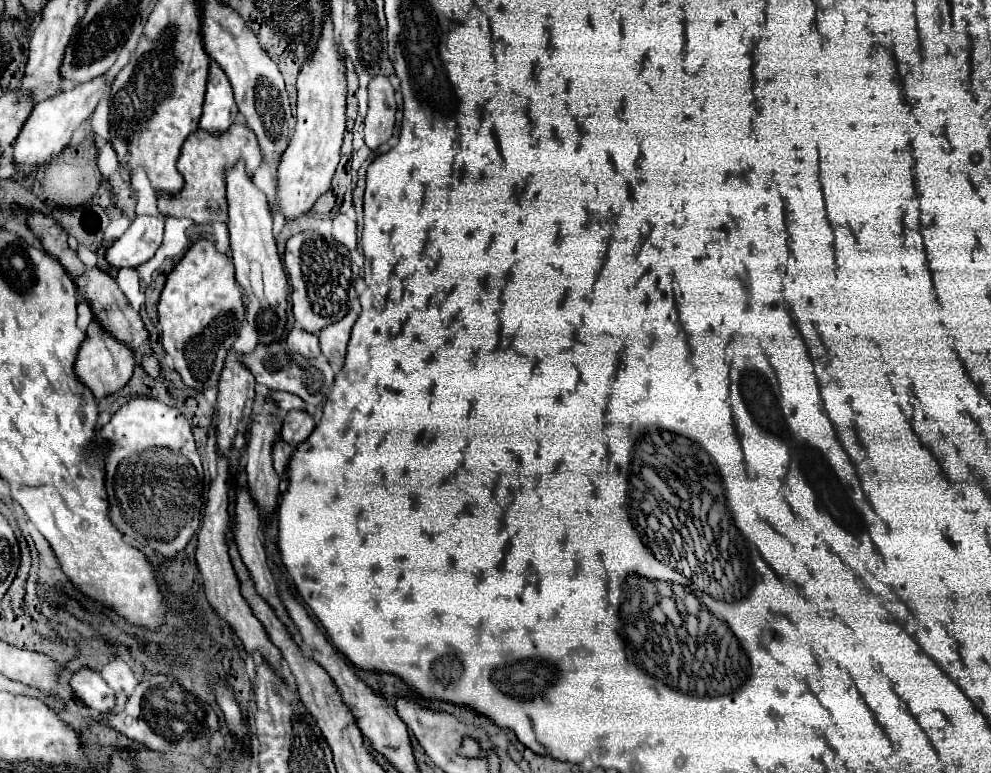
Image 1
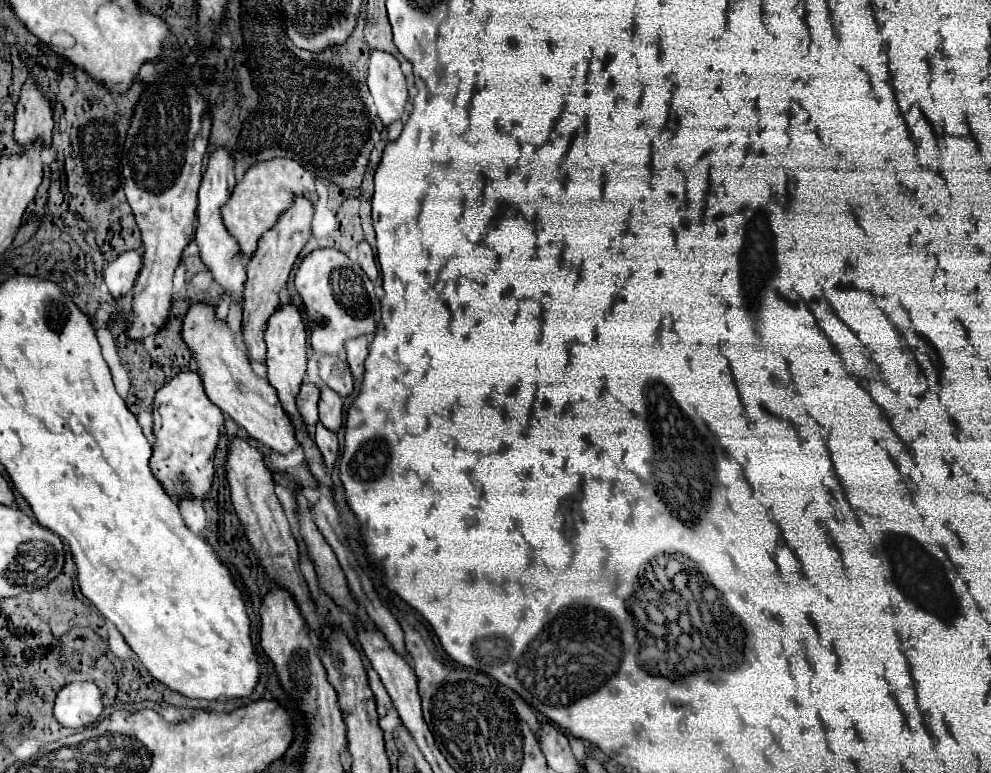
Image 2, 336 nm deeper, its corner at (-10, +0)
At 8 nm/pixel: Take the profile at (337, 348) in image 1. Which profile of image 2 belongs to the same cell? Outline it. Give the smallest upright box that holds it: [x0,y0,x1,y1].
[345,335,369,377]

